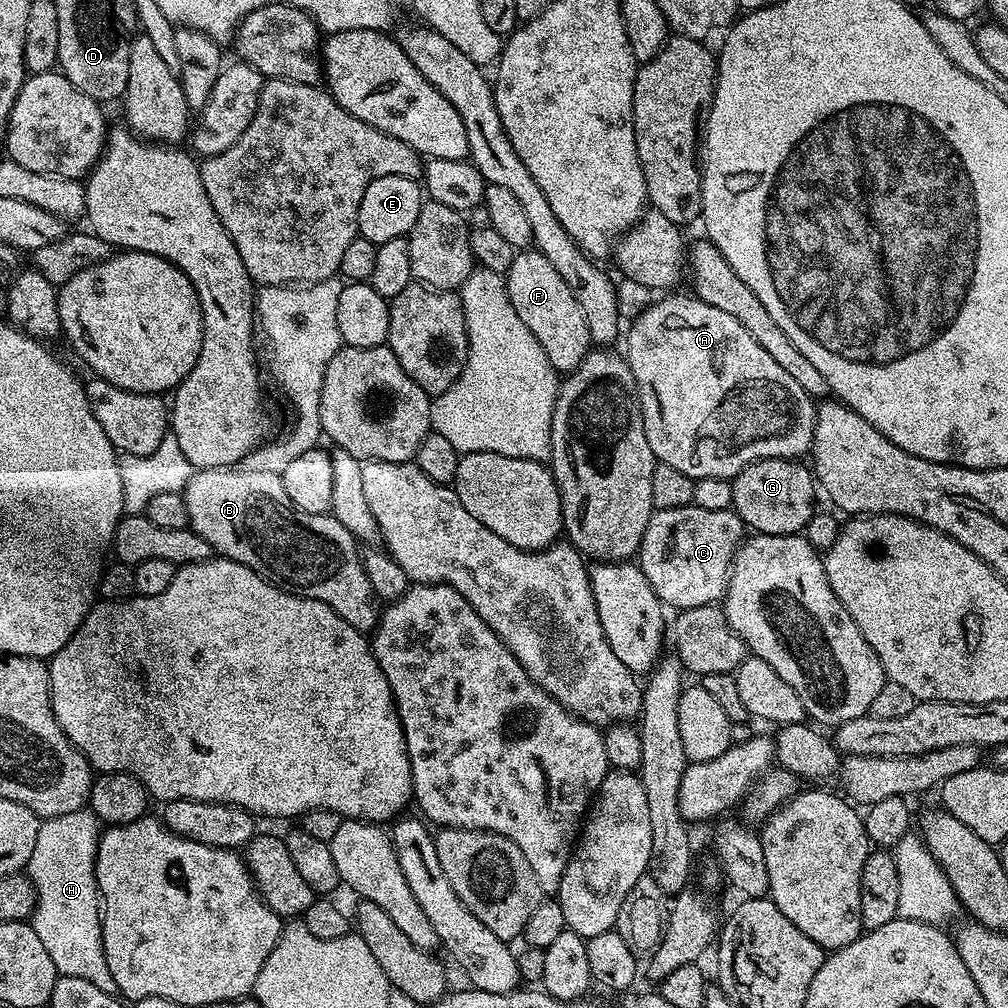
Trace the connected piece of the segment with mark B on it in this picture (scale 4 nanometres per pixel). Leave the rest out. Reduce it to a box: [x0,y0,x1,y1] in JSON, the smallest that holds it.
[182,466,382,634]

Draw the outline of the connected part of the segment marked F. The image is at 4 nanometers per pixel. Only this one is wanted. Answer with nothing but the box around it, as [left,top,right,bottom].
[506,250,593,373]

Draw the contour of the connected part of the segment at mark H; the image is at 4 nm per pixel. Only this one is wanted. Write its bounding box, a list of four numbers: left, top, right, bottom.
[26,810,117,996]

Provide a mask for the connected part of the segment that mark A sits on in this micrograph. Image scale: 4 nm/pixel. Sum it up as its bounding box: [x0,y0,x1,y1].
[626,294,817,481]

